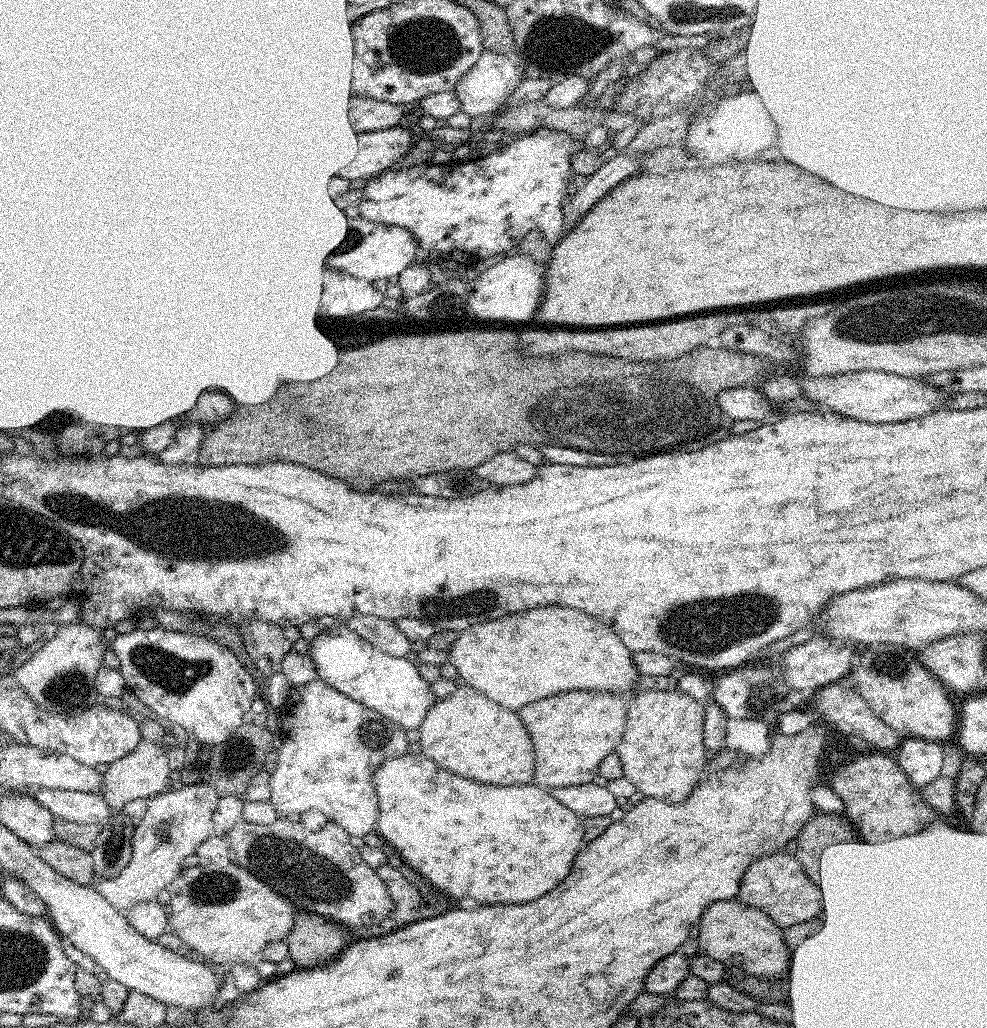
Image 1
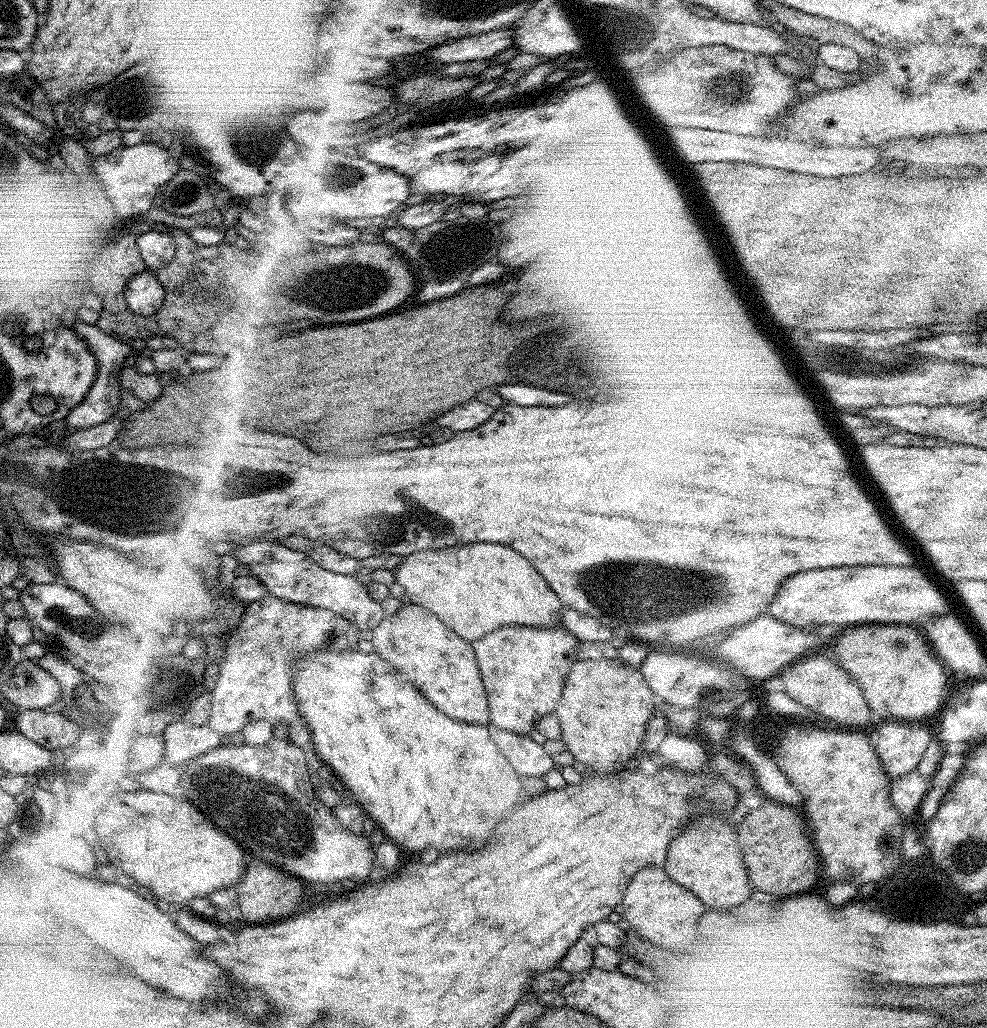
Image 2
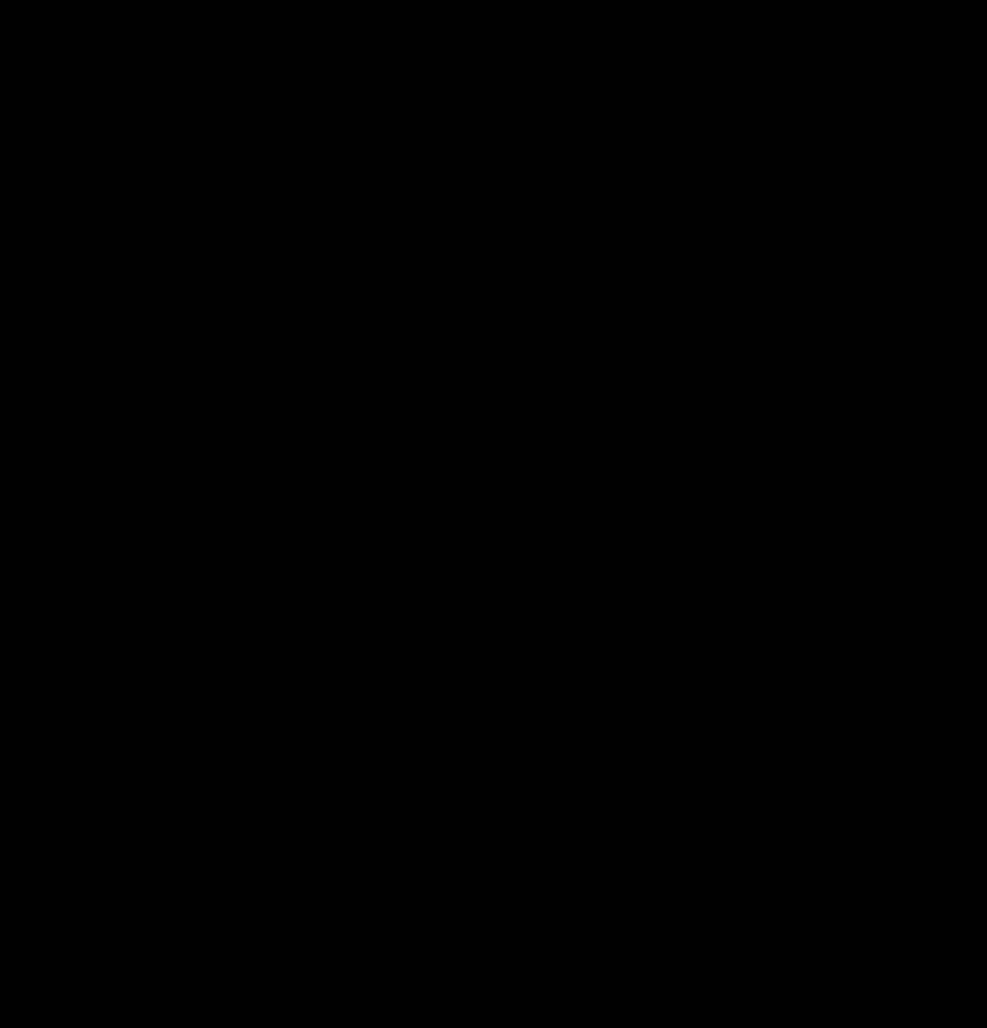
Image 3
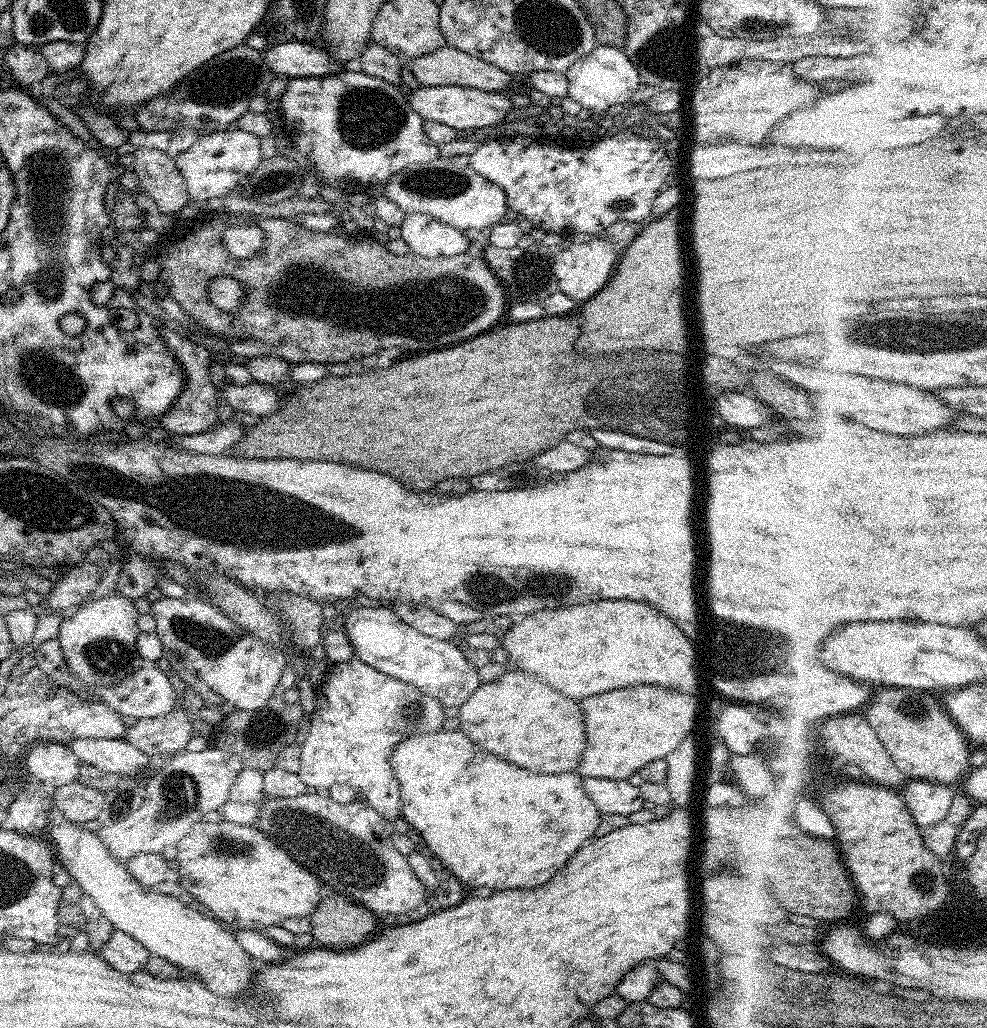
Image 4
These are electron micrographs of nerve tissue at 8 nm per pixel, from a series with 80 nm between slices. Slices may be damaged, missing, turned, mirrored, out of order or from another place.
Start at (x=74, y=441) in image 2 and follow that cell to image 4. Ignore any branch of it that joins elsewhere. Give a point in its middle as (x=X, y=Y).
(x=212, y=444)

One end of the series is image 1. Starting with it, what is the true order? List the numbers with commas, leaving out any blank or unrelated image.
1, 4, 2

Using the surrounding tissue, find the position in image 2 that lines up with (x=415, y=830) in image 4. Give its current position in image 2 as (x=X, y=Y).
(x=339, y=774)

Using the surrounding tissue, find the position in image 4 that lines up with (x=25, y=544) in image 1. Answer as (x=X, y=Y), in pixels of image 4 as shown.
(x=53, y=509)

